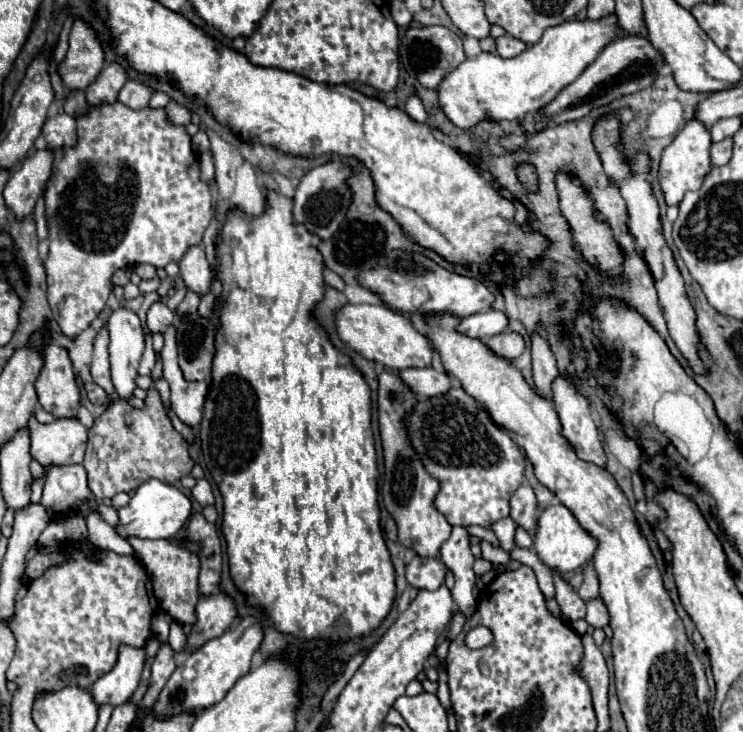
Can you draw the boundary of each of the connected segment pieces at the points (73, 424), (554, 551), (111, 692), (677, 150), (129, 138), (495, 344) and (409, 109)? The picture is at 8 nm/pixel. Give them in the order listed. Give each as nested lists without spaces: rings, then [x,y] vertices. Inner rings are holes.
[[[30,417],[30,453],[32,457],[42,465],[70,465],[70,463],[82,463],[86,453],[86,427],[78,419],[56,419],[54,423],[42,425],[36,421],[36,417]]]
[[[558,503],[558,505],[550,505],[548,509],[544,509],[542,515],[538,517],[538,533],[534,537],[534,547],[536,547],[538,557],[550,569],[556,569],[558,573],[566,573],[566,571],[574,571],[582,567],[588,559],[592,559],[598,547],[598,541],[576,521],[574,513],[568,507]]]
[[[122,645],[118,651],[118,663],[106,675],[92,685],[92,699],[98,707],[122,705],[136,691],[140,673],[144,667],[144,649]]]
[[[692,119],[676,135],[676,139],[664,149],[658,179],[660,179],[660,185],[662,185],[664,197],[666,197],[666,205],[678,205],[686,191],[698,191],[700,189],[704,177],[714,167],[712,159],[710,159],[710,147],[712,147],[710,131],[704,125],[700,125],[700,121]]]
[[[102,103],[102,105],[88,105],[86,113],[80,113],[74,117],[76,119],[76,145],[74,147],[58,147],[54,151],[54,169],[52,177],[48,179],[48,187],[44,191],[44,203],[46,203],[46,223],[48,223],[48,241],[50,241],[50,251],[48,259],[44,261],[46,265],[46,275],[48,275],[48,301],[54,313],[56,323],[60,325],[62,333],[66,337],[76,337],[84,329],[90,327],[90,323],[98,317],[98,313],[104,309],[108,295],[112,293],[112,273],[124,267],[134,267],[138,263],[150,263],[152,267],[166,267],[172,261],[180,261],[186,251],[194,245],[202,243],[202,235],[212,219],[212,193],[206,181],[200,177],[200,163],[198,155],[192,149],[192,137],[186,133],[186,127],[174,125],[166,113],[164,107],[144,107],[144,109],[128,109],[126,105],[116,103]]]
[[[504,331],[504,333],[498,333],[490,339],[486,339],[486,345],[500,357],[506,357],[508,361],[520,357],[526,349],[526,343],[524,343],[524,337],[516,331]]]
[[[412,95],[408,98],[405,104],[405,112],[417,122],[424,123],[427,119],[427,112],[422,104],[420,98]]]

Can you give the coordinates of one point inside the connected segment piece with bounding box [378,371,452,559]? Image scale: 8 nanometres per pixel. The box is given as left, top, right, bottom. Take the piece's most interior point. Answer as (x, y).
(409, 491)

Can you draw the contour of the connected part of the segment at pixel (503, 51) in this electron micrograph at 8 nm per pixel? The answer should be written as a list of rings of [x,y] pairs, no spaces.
[[[502,35],[496,39],[496,51],[500,57],[516,57],[524,49],[526,49],[526,45],[512,35]]]

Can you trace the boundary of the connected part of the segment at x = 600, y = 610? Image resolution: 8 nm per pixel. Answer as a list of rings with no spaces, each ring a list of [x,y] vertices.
[[[600,597],[586,601],[586,623],[592,627],[608,625],[608,609]]]

